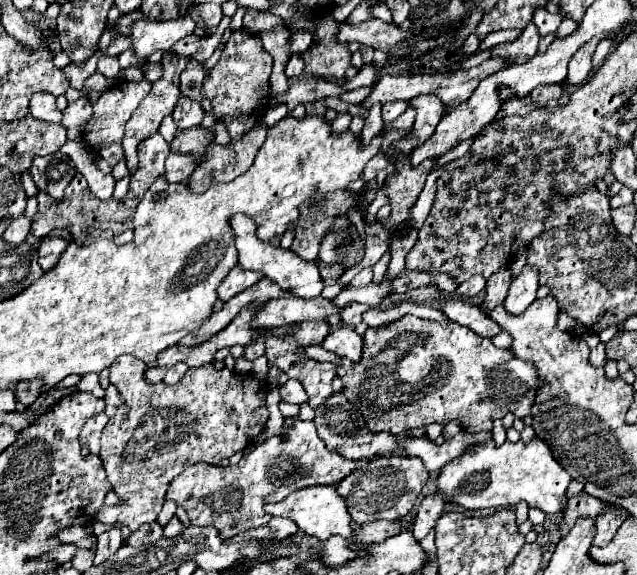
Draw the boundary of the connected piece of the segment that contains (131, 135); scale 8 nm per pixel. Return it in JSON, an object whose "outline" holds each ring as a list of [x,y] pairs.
{"outline":[[[165,54],[161,64],[163,64],[163,70],[165,70],[163,78],[153,84],[151,92],[141,100],[139,108],[133,112],[131,120],[127,122],[127,130],[125,130],[125,136],[123,136],[123,150],[125,150],[125,162],[127,162],[127,168],[129,168],[129,176],[137,170],[137,146],[139,146],[139,142],[157,134],[161,120],[173,112],[177,98],[179,98],[179,74],[185,70],[187,60],[183,56],[177,56],[177,54]]]}

